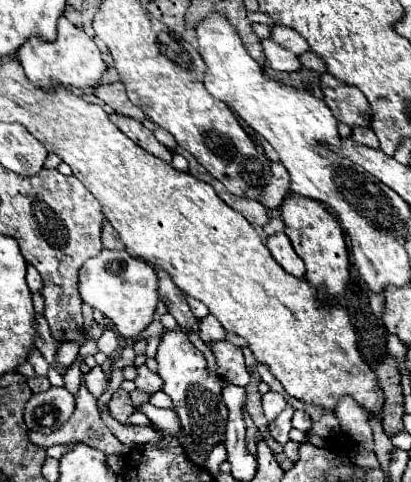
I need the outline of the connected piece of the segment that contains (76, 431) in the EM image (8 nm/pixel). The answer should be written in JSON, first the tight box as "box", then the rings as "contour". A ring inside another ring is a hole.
{"box":[28,383,130,457],"contour":[[[80,383],[80,389],[76,393],[76,411],[72,413],[70,421],[56,433],[52,435],[40,435],[34,431],[28,431],[28,439],[30,443],[48,449],[50,445],[56,443],[86,443],[90,447],[96,447],[98,451],[106,453],[106,455],[118,455],[118,457],[126,457],[130,453],[130,447],[120,443],[112,431],[102,423],[100,415],[98,415],[98,405],[96,405],[96,397],[90,395],[90,391],[86,389],[84,383]]]}

